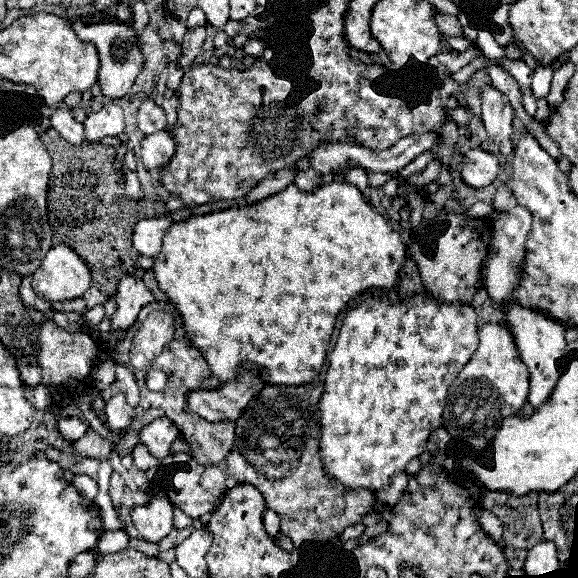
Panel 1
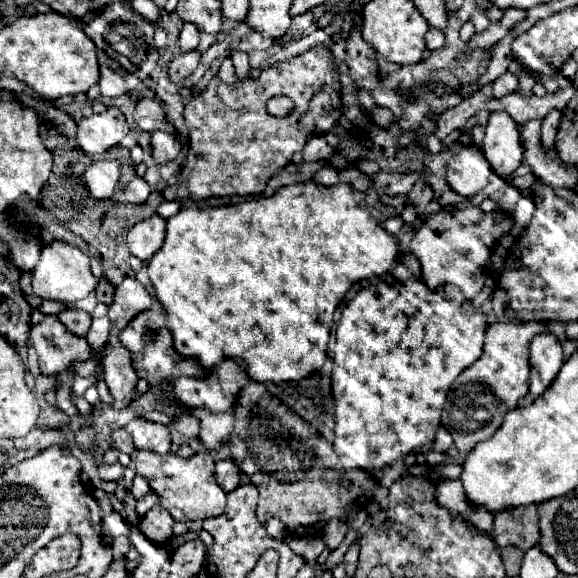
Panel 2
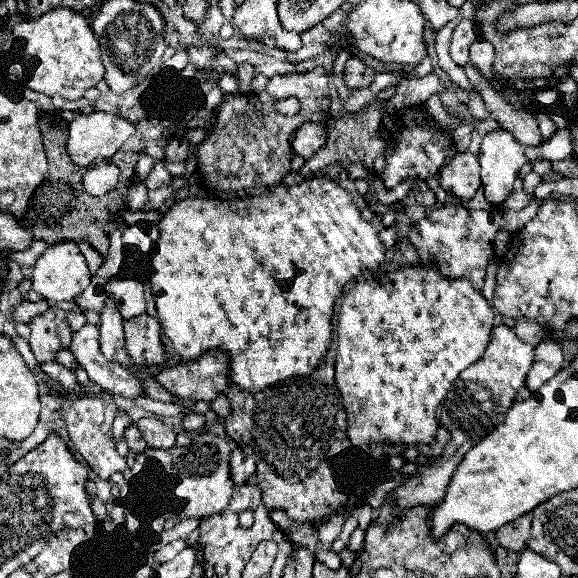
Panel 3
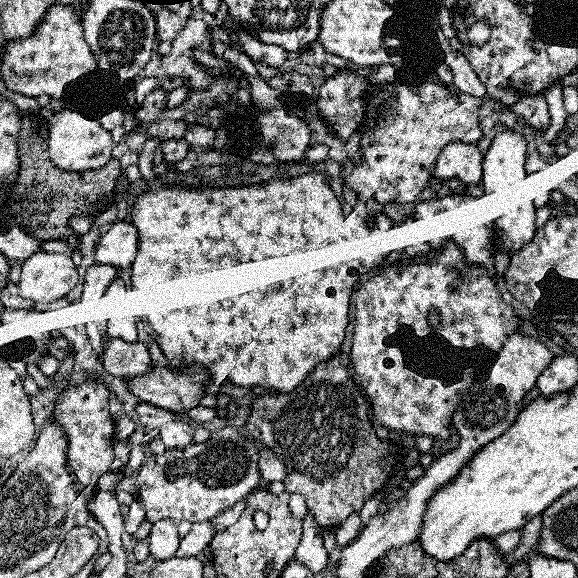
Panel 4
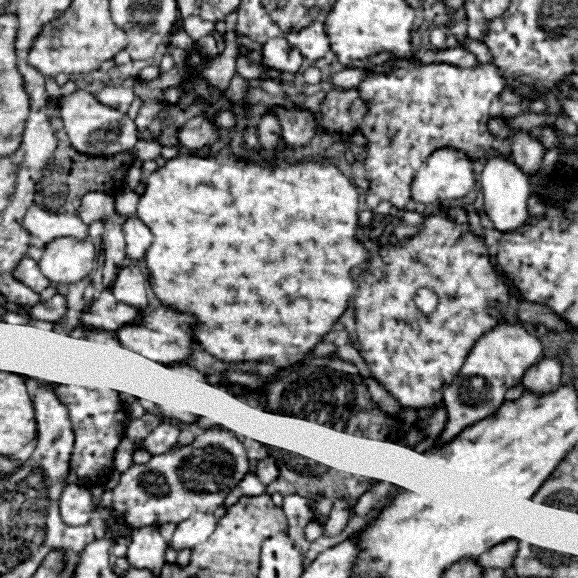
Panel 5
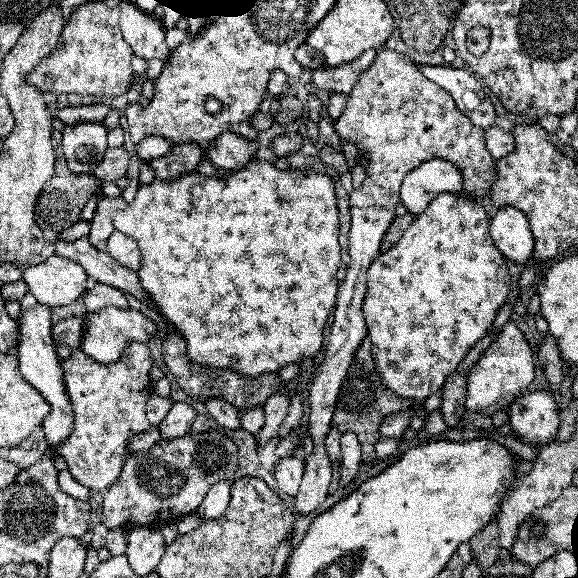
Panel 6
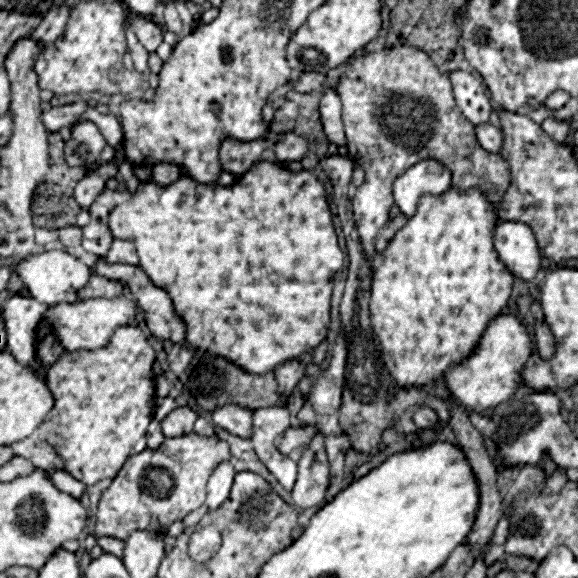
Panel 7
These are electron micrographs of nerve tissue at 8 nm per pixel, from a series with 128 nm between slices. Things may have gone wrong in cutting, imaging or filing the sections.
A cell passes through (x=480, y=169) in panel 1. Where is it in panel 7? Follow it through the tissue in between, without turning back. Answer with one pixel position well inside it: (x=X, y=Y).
(x=427, y=177)

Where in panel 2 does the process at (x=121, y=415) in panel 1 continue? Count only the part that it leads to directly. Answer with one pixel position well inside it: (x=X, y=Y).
(x=120, y=378)

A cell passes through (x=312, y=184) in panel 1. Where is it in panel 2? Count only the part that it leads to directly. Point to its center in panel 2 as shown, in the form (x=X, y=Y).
(x=326, y=177)

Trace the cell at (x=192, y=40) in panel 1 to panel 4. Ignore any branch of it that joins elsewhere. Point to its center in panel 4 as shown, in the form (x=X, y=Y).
(x=148, y=112)

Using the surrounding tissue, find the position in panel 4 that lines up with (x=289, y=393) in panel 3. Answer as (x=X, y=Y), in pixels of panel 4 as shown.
(x=303, y=395)

